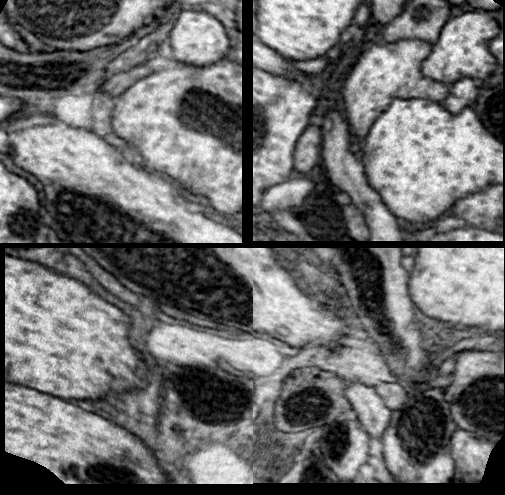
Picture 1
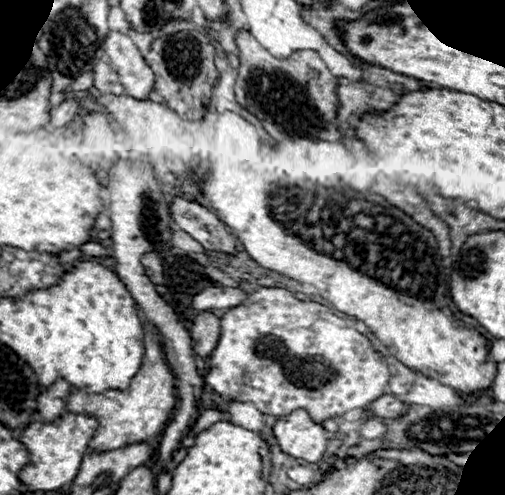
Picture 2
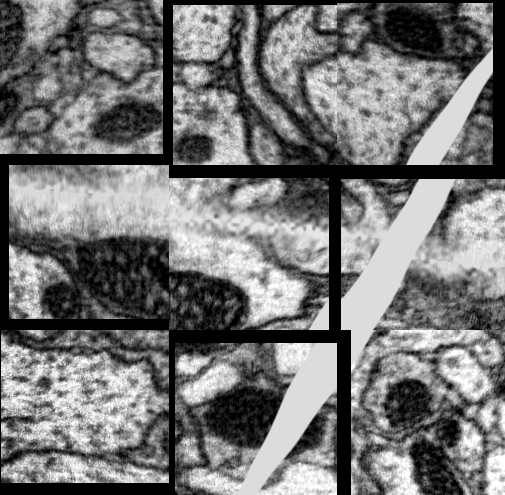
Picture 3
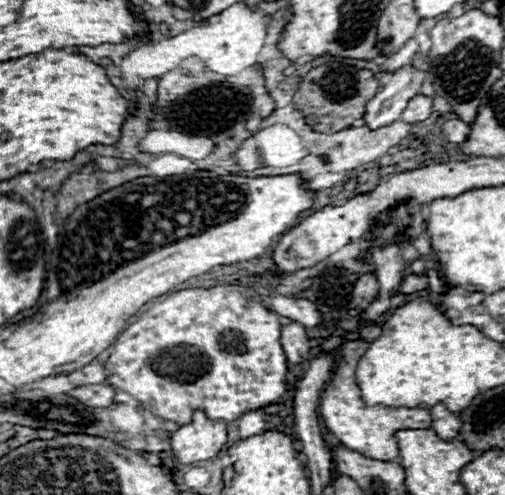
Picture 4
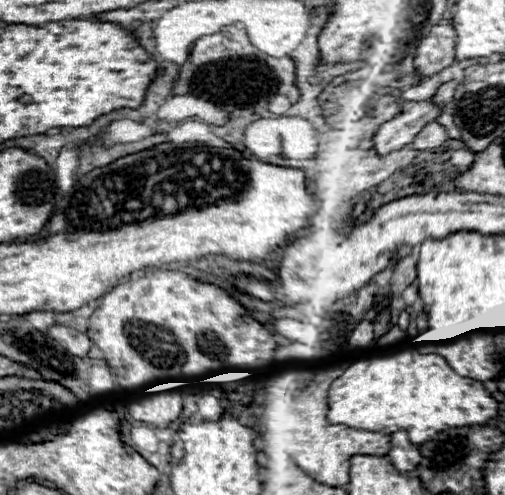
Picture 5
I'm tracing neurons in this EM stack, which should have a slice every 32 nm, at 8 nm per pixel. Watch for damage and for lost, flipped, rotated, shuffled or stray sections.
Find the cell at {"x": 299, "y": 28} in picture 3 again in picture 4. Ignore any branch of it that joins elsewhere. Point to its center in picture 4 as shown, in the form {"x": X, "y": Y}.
{"x": 369, "y": 429}

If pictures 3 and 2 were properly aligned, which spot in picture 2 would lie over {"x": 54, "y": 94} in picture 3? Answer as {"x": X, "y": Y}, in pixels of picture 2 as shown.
{"x": 366, "y": 421}

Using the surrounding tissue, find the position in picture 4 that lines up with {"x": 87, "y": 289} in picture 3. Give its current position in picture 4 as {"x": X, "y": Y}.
{"x": 55, "y": 246}

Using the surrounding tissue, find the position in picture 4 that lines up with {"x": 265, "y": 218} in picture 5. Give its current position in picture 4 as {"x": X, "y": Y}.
{"x": 259, "y": 222}

